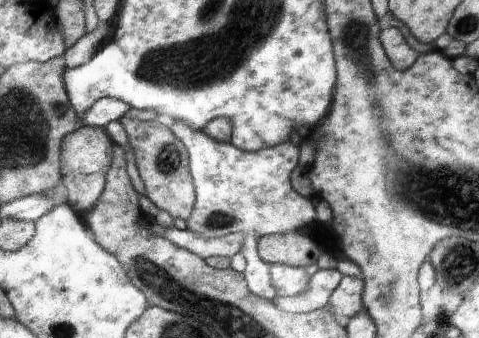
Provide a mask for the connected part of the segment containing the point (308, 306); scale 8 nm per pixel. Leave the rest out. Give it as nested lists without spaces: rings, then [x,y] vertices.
[[[320,269],[309,280],[308,289],[291,297],[274,297],[271,301],[284,312],[310,312],[314,309],[324,309],[342,277],[343,274],[338,270]]]

